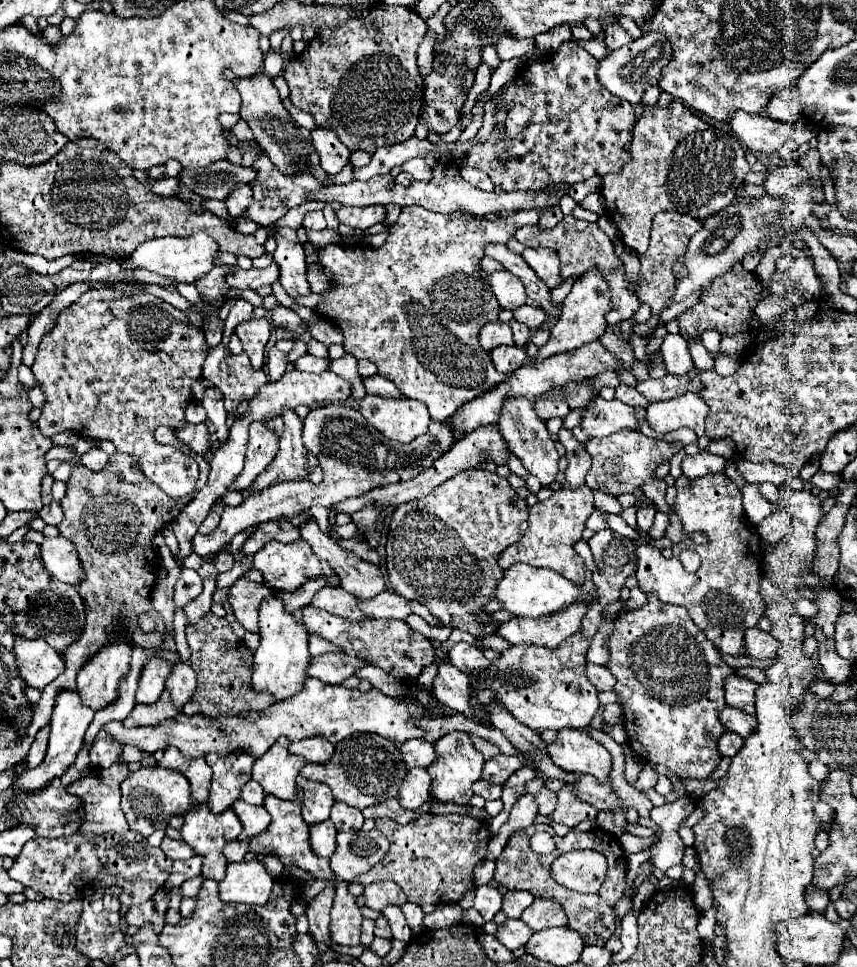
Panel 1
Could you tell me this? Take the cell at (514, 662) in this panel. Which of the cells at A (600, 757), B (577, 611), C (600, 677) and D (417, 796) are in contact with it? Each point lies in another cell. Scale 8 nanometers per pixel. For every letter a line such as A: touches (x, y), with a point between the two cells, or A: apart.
A: touches (570, 728)
B: touches (546, 647)
C: touches (589, 680)
D: apart

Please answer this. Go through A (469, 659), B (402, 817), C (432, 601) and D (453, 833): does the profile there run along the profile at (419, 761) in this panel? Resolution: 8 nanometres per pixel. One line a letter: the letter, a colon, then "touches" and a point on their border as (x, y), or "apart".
A: apart
B: apart
C: apart
D: apart

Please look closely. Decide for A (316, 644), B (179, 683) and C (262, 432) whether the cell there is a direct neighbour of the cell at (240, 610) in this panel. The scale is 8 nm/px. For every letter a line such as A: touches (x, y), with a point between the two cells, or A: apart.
A: apart
B: apart
C: apart

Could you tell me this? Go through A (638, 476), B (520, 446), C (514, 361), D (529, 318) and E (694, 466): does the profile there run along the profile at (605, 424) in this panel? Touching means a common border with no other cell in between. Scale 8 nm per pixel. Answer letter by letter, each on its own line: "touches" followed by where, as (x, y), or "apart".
A: touches (613, 433)
B: apart
C: apart
D: apart
E: apart

